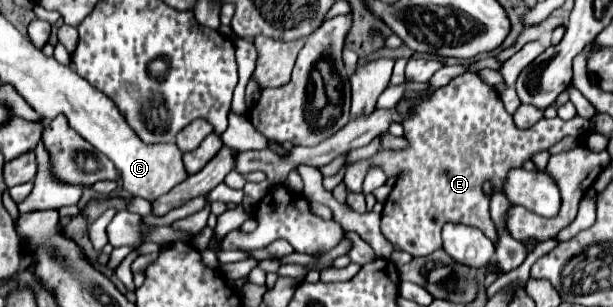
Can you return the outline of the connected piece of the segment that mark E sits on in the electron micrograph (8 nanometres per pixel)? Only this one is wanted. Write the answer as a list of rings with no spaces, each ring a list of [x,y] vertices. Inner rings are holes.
[[[461,74],[415,104],[401,100],[397,112],[405,116],[401,124],[405,128],[407,148],[379,150],[367,160],[349,164],[347,188],[361,192],[369,168],[380,167],[388,178],[395,178],[395,186],[381,214],[381,230],[397,250],[405,250],[411,256],[427,256],[439,250],[441,228],[447,222],[475,226],[495,240],[495,228],[489,218],[491,194],[483,192],[483,184],[491,182],[493,192],[503,192],[509,170],[523,168],[533,154],[549,150],[563,136],[579,136],[589,130],[589,122],[581,116],[569,122],[559,116],[543,118],[539,124],[519,130],[503,106],[501,92],[481,82],[477,74]]]

